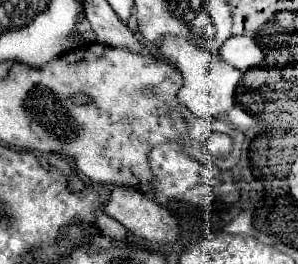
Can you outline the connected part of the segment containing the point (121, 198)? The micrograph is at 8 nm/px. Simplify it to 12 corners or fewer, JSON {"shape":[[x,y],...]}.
{"shape":[[113,187],[105,213],[147,241],[175,243],[179,223],[137,189]]}

